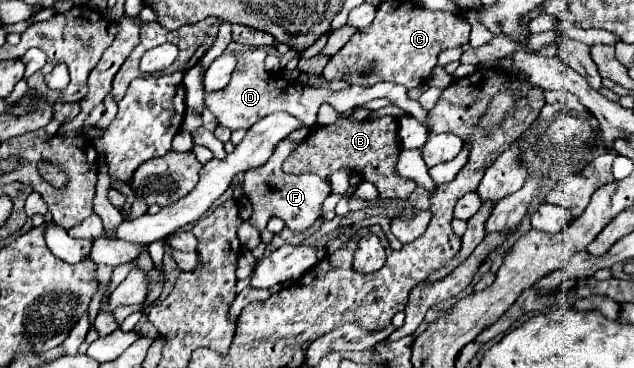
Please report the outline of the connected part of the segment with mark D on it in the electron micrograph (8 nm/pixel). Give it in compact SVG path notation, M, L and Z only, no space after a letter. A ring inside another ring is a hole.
M251 49L251 51L237 51L233 53L237 59L237 67L231 75L229 87L213 91L207 95L207 109L217 117L219 125L237 131L237 129L249 129L253 123L257 123L261 117L275 113L275 111L287 111L293 117L297 117L303 127L311 127L315 125L317 119L317 111L321 107L321 103L331 103L335 111L345 113L357 105L369 103L371 99L377 97L389 97L397 107L401 107L405 113L409 113L411 117L419 119L421 123L425 123L427 127L427 111L423 111L423 107L419 105L419 101L411 99L407 95L407 89L393 85L393 83L375 83L371 87L349 87L343 89L339 93L329 91L329 89L313 89L310 85L302 84L297 80L277 79L275 75L267 73L263 61L265 61L265 49Z

